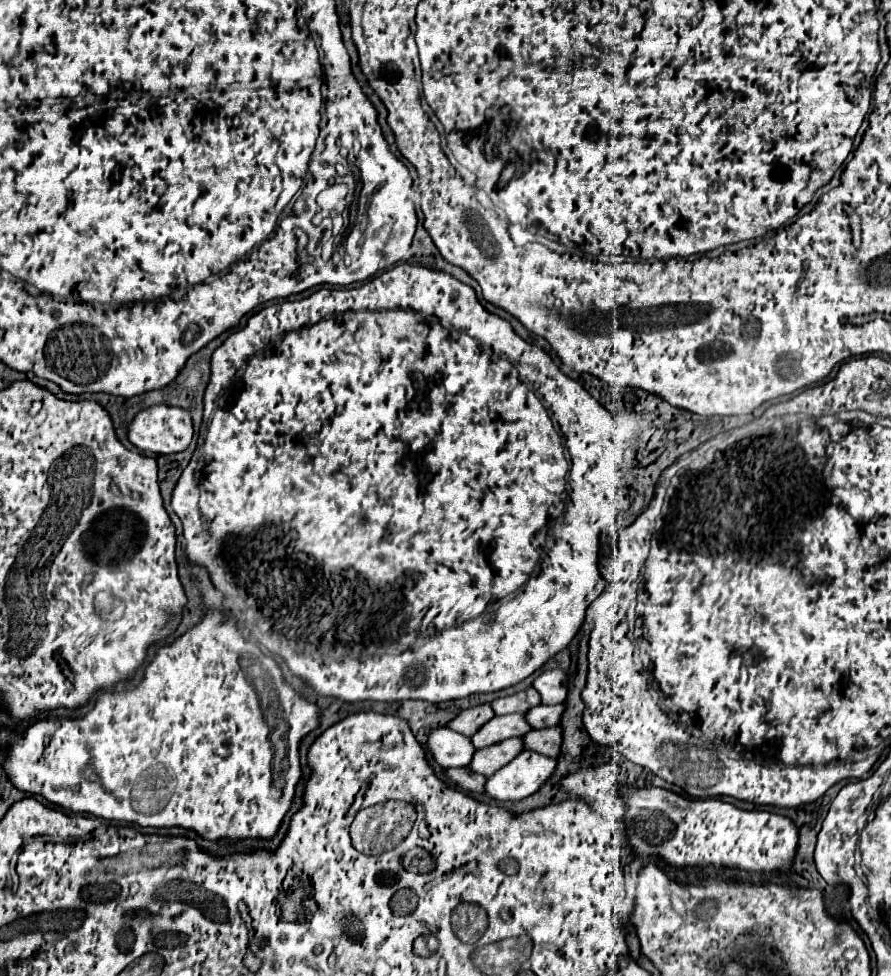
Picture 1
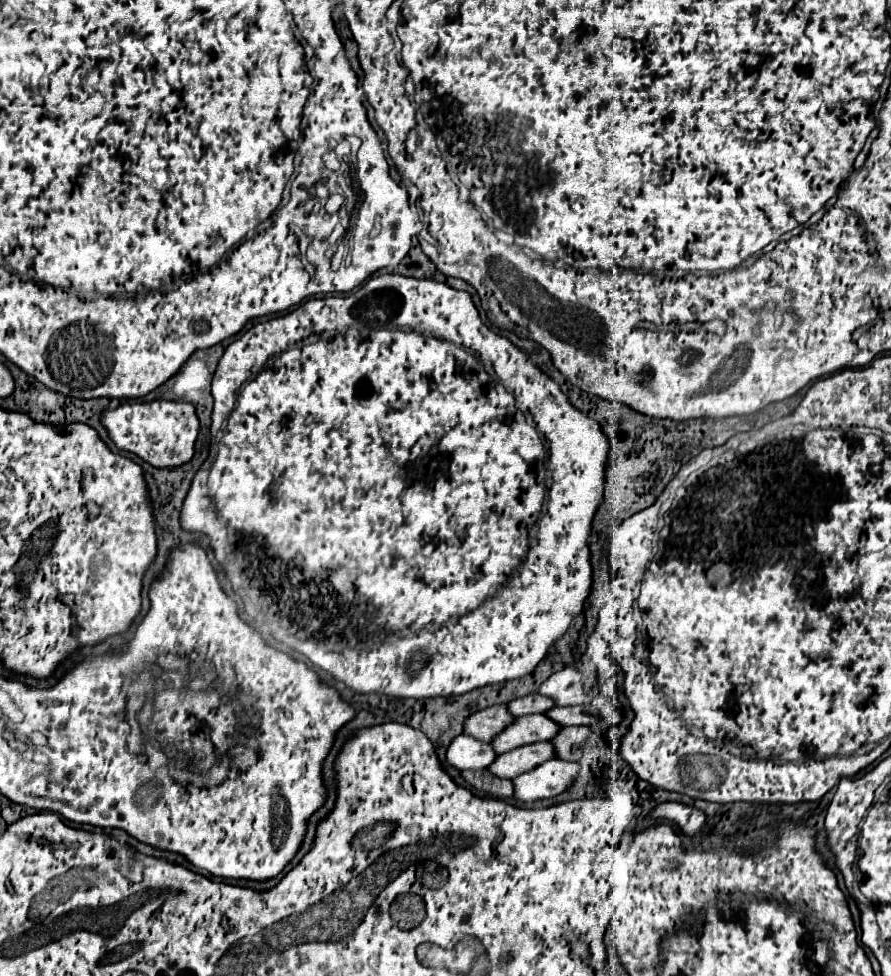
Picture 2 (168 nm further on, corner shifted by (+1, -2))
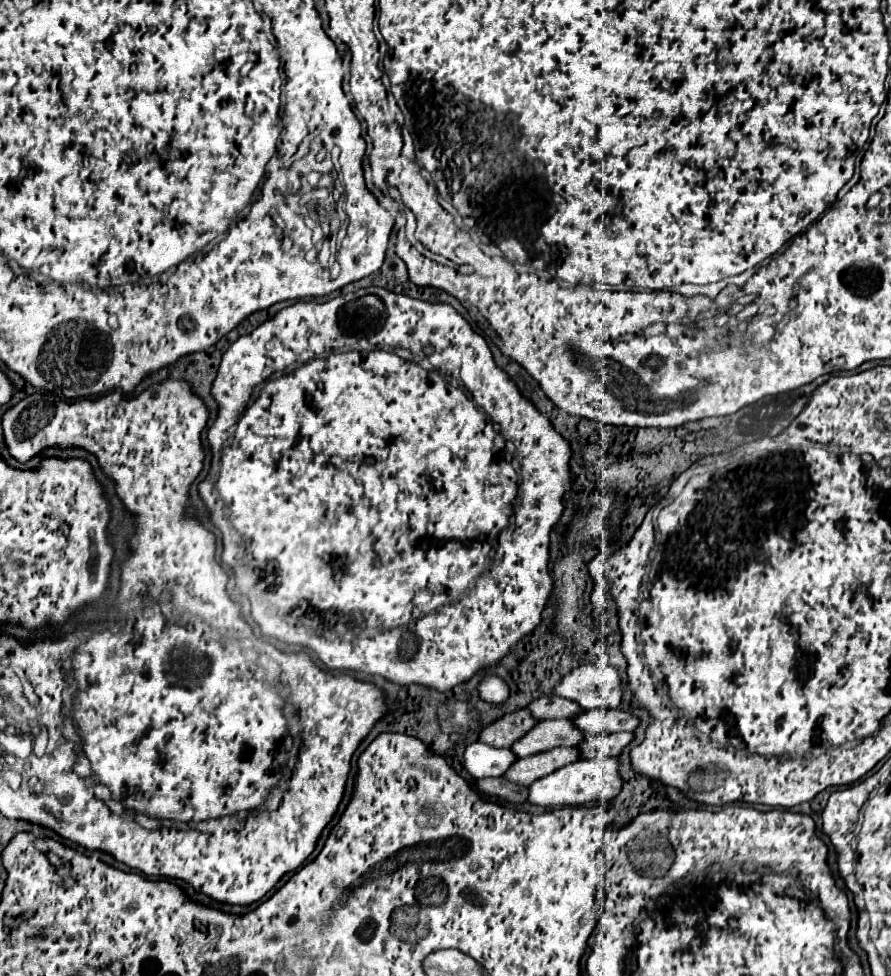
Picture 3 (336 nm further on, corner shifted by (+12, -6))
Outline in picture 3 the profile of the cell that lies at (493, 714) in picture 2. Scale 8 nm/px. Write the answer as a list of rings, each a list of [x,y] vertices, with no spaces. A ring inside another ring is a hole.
[[[522,708],[514,714],[506,714],[504,718],[496,720],[488,728],[484,728],[480,734],[480,740],[484,744],[496,746],[496,748],[510,748],[506,744],[520,740],[520,736],[530,732],[534,728],[534,724],[538,724],[538,720],[528,712],[528,708]]]

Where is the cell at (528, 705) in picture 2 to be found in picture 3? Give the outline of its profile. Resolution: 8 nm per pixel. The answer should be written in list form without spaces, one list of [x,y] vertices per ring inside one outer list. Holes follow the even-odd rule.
[[[560,696],[538,698],[530,704],[530,710],[532,710],[532,716],[536,716],[538,720],[550,720],[550,718],[558,718],[558,716],[572,718],[572,716],[578,716],[580,712],[584,712],[576,702],[560,698]]]

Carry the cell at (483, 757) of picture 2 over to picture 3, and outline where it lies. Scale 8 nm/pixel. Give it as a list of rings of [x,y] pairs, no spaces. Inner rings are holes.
[[[474,742],[464,752],[464,766],[474,778],[498,778],[508,772],[510,764],[518,760],[510,748],[492,748],[484,742]]]

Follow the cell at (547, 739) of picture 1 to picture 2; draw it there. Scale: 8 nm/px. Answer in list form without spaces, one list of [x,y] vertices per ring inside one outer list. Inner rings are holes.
[[[565,726],[561,728],[551,744],[555,748],[555,756],[561,760],[579,760],[581,758],[581,744],[587,740],[589,728],[587,726]]]

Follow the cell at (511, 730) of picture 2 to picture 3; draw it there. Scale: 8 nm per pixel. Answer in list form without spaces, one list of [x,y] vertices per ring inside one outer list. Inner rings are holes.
[[[540,720],[512,746],[512,752],[516,752],[520,758],[526,758],[558,746],[576,746],[580,740],[584,740],[584,732],[580,732],[572,720]]]

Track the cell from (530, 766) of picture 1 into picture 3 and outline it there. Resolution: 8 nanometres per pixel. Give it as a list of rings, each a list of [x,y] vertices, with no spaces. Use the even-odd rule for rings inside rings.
[[[594,758],[594,760],[578,760],[576,764],[568,764],[530,786],[528,802],[538,806],[582,806],[588,802],[610,802],[622,790],[620,762],[616,758]]]

